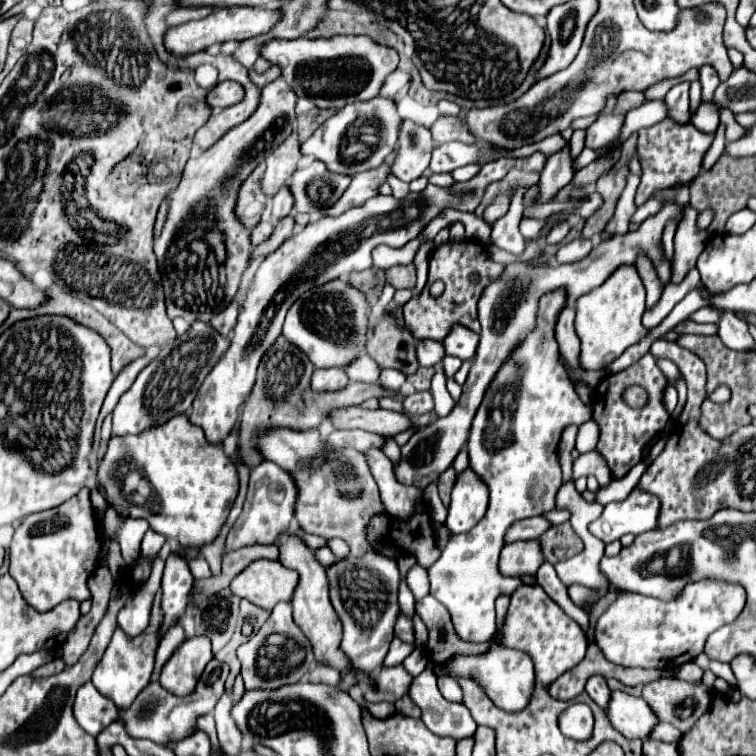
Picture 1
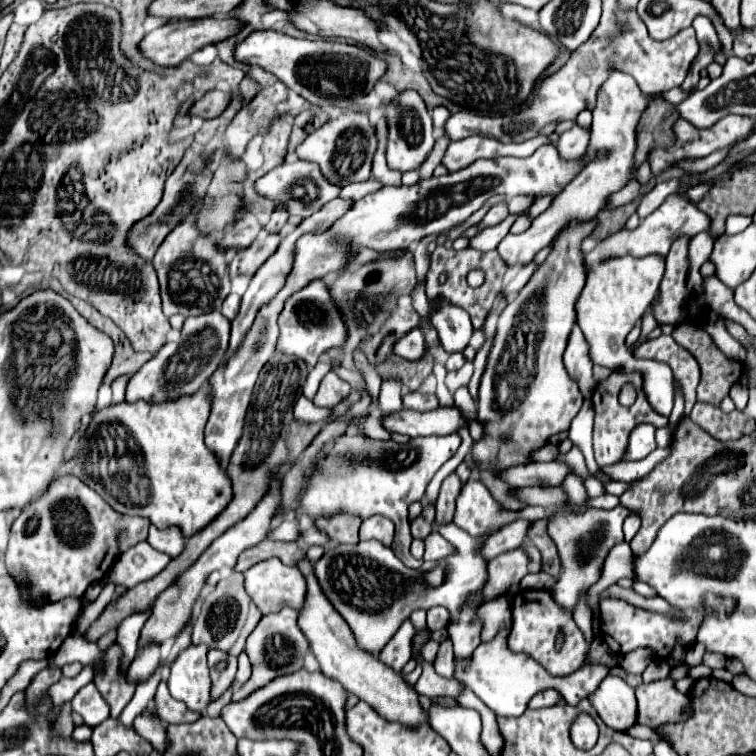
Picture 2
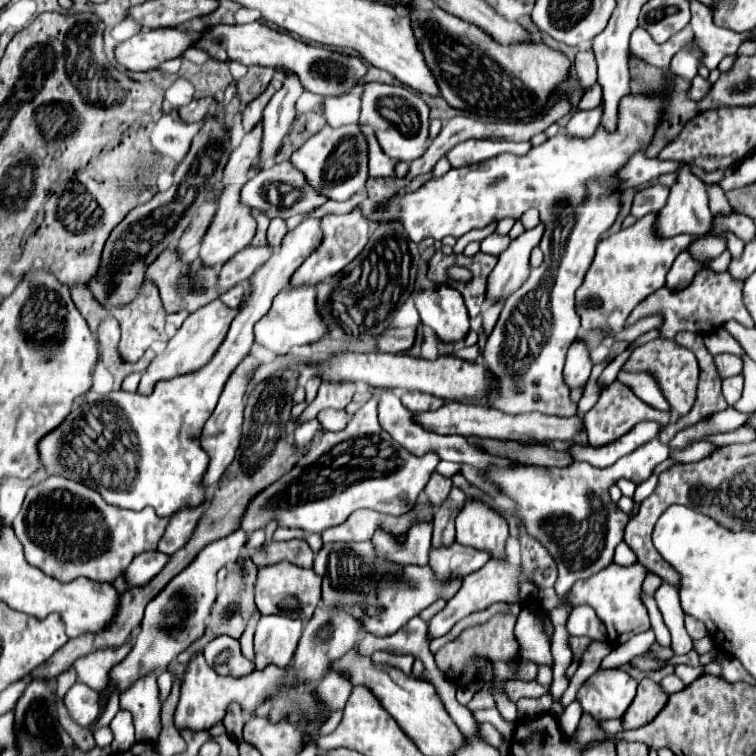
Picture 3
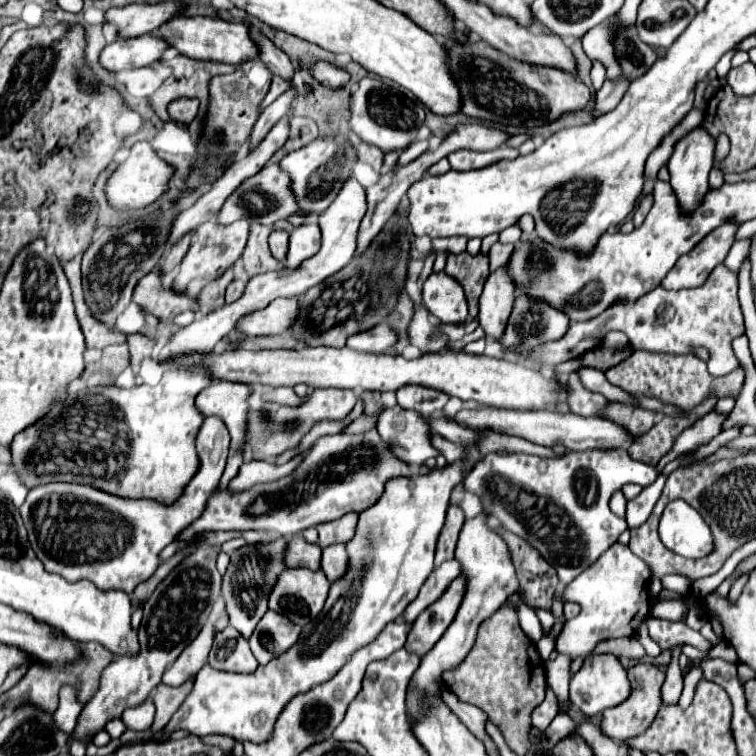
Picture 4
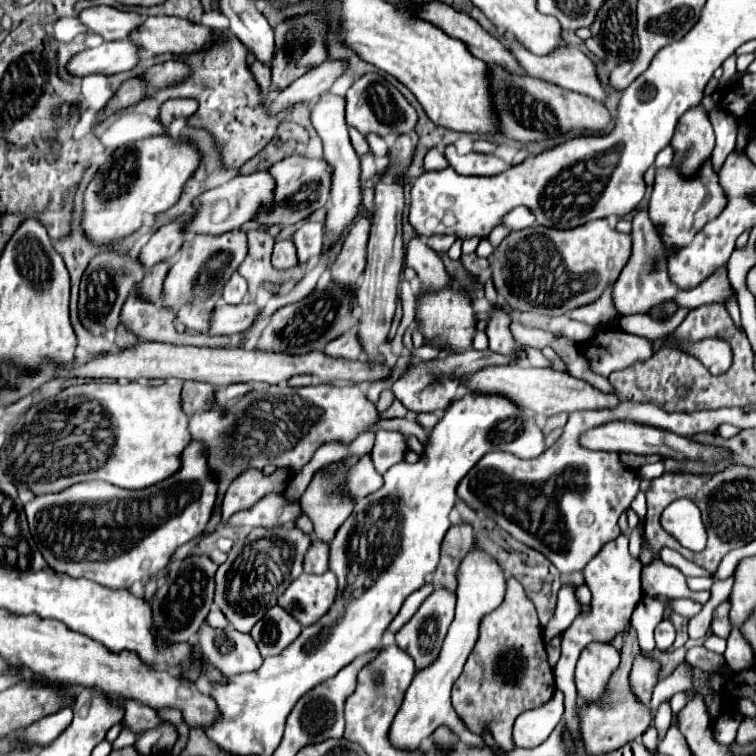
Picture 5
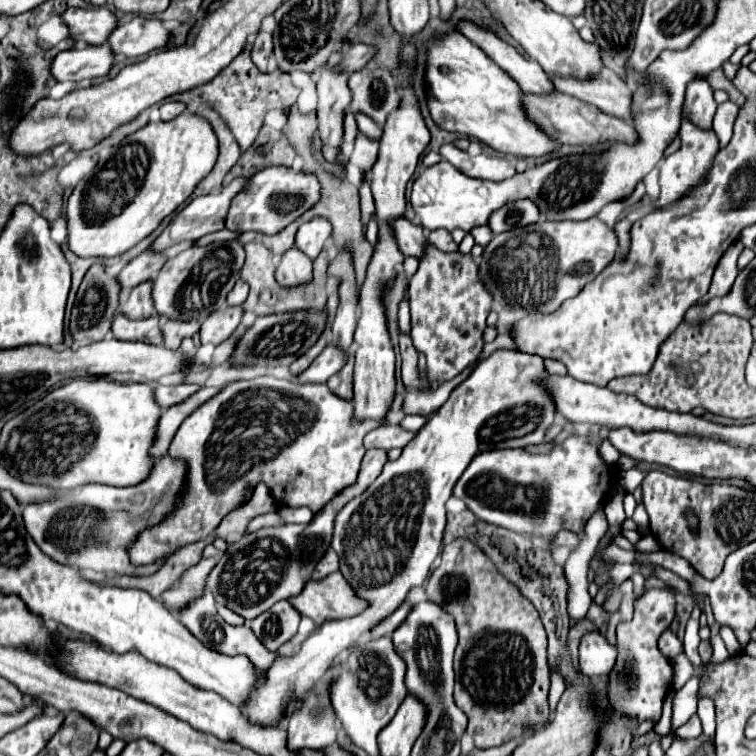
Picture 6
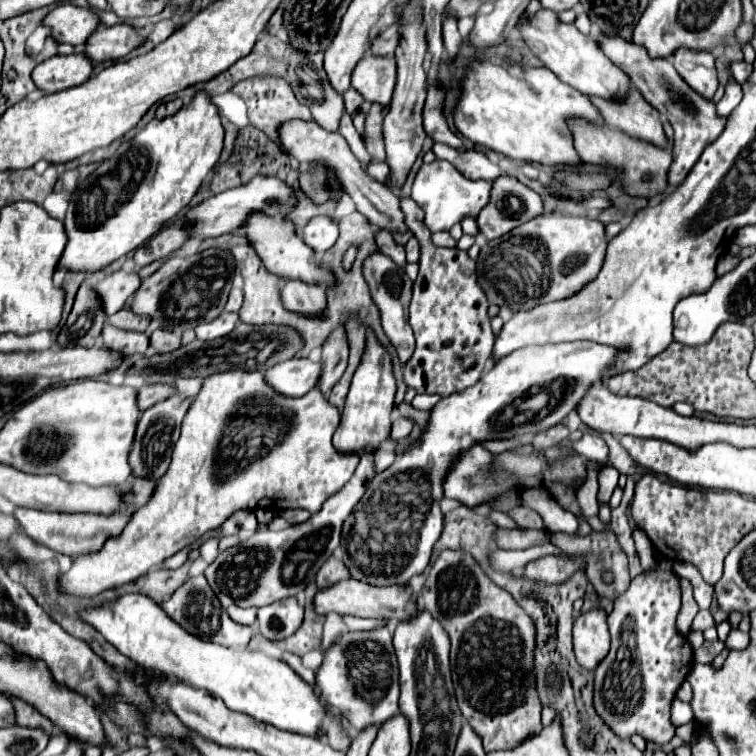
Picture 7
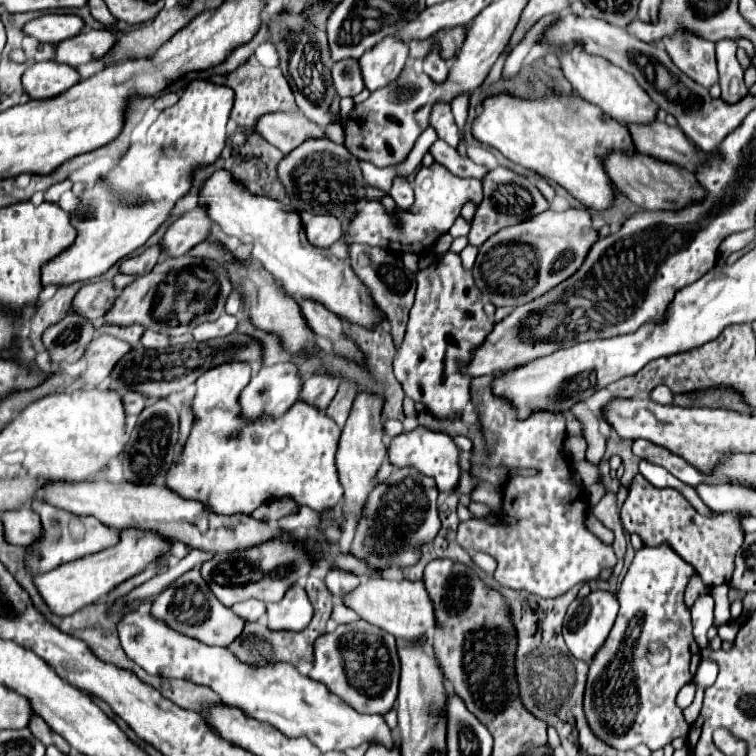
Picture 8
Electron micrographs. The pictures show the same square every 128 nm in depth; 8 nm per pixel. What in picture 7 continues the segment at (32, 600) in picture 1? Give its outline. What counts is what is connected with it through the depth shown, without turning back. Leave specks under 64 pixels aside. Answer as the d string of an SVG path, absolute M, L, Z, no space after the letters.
M134 478L132 486L130 486L130 494L132 494L130 504L120 508L118 512L114 512L110 516L102 516L102 514L60 514L60 512L38 512L38 510L28 510L28 508L16 508L14 510L14 518L20 522L22 530L34 542L44 544L44 546L48 546L54 552L60 552L60 554L66 554L66 556L90 554L94 550L100 550L108 536L114 536L114 534L122 532L122 528L130 520L132 512L136 508L140 508L142 504L146 504L146 500L150 498L152 490L154 490L154 482Z

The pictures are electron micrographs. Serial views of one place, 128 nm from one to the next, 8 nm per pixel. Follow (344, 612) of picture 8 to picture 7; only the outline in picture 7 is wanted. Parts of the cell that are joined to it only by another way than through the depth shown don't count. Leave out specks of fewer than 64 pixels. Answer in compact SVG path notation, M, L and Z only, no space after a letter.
M342 616L348 630L372 630L376 626L384 626L384 620L368 620L368 618L354 618L354 616Z

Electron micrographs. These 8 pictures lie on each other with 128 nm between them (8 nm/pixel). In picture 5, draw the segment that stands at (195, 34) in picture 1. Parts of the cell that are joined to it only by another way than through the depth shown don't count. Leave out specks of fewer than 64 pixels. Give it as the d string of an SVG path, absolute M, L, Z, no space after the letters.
M128 40L118 42L104 42L98 48L84 50L70 58L66 70L72 76L88 76L88 74L118 74L132 70L138 62L136 46L132 46Z

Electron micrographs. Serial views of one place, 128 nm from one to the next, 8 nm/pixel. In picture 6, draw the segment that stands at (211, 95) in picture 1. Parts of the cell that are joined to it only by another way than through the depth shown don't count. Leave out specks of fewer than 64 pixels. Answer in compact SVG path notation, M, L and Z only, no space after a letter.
M167 102L160 106L163 121L172 120L185 110L186 105L182 102Z

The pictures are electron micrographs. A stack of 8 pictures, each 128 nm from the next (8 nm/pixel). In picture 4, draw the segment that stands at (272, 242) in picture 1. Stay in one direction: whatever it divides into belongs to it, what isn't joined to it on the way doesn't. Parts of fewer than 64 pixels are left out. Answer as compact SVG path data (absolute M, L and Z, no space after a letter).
M230 268L230 270L224 272L224 276L208 282L208 284L196 294L194 300L196 300L196 304L198 304L200 316L204 316L204 314L208 314L208 312L212 312L214 308L220 308L220 306L224 304L224 290L226 290L226 286L232 282L232 278L234 278L234 276L232 276L232 268Z

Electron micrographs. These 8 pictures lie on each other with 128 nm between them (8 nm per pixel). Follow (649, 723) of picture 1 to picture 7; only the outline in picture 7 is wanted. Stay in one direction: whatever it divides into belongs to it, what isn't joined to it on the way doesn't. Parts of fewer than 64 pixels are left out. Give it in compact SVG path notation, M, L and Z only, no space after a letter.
M592 608L574 618L572 644L576 660L582 668L594 670L610 648L608 614L604 608Z

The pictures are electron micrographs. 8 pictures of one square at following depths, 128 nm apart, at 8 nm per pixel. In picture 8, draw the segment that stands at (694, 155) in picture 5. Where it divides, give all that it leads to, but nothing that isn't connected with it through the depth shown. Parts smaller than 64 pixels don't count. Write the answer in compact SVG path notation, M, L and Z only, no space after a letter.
M676 32L674 36L666 36L662 42L672 62L694 82L702 84L704 88L710 88L718 82L716 54L710 40L690 36L690 32Z

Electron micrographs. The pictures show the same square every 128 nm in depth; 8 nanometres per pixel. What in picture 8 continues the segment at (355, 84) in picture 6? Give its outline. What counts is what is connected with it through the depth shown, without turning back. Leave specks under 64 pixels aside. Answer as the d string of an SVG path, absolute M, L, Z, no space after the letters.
M386 36L386 40L380 40L374 48L370 48L370 52L364 52L360 58L366 88L372 92L396 80L406 60L408 60L406 42L398 40L396 36Z

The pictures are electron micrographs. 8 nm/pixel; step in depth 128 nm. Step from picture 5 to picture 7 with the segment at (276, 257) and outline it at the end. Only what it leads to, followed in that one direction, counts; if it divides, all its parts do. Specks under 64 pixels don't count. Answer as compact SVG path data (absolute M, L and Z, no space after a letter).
M288 280L282 292L282 302L290 312L306 312L306 316L310 316L310 312L326 310L326 290L322 286Z

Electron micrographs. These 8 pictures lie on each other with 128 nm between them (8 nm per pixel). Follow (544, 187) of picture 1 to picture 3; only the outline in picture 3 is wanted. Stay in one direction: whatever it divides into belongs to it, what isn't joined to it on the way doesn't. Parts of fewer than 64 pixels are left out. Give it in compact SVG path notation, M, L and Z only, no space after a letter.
M602 104L592 108L592 110L584 110L584 112L576 112L572 116L572 120L566 126L566 132L572 136L590 136L594 134L596 126L602 120Z

